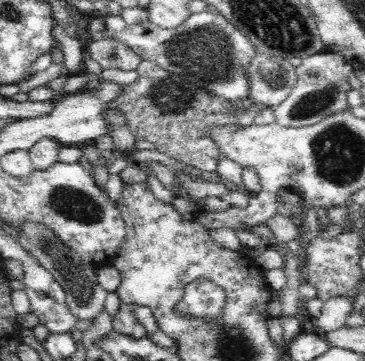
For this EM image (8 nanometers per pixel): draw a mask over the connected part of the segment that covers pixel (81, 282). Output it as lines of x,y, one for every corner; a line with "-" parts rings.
25,223
18,231
18,241
64,288
68,309
77,320
94,320
103,311
108,292
98,283
95,264
82,262
77,252
57,239
46,225

